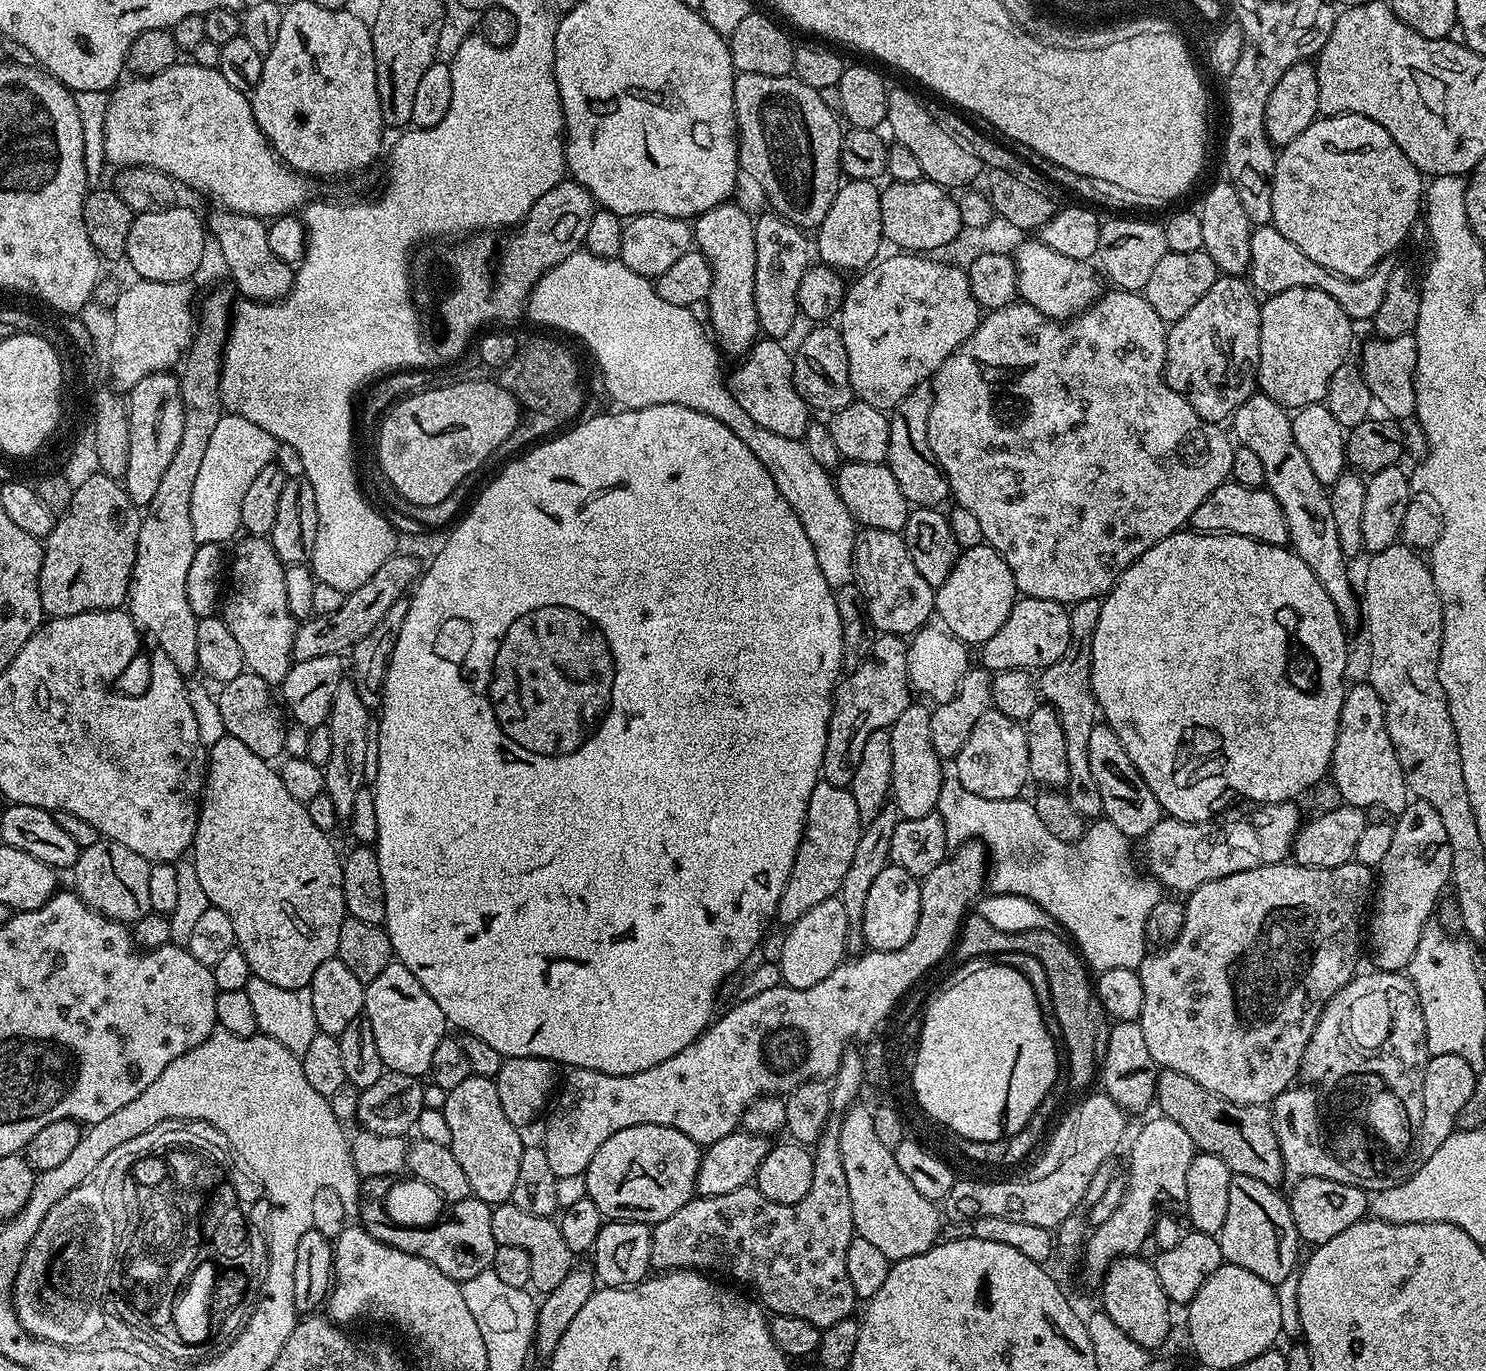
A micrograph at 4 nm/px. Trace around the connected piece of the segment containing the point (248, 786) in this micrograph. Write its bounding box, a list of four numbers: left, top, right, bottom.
[190,735,346,990]

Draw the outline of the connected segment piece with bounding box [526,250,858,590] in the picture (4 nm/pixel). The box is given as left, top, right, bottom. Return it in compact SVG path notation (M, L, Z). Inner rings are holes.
M587 250L570 254L570 258L551 268L532 287L526 305L526 316L534 323L561 328L577 336L592 351L604 375L604 388L620 403L617 405L621 409L663 404L686 406L710 414L710 418L718 418L722 426L730 426L730 430L754 450L758 462L770 470L770 478L774 478L782 498L786 498L794 514L798 514L798 522L802 522L802 530L806 530L806 538L810 538L810 546L814 546L818 567L826 582L834 590L853 583L858 525L850 510L846 510L835 479L829 469L814 462L803 440L782 438L782 434L762 430L758 422L738 406L727 383L722 382L722 376L720 380L717 347L705 325L696 321L696 314L691 308L662 302L656 295L655 283L647 276L634 274L634 270L618 258L598 258Z

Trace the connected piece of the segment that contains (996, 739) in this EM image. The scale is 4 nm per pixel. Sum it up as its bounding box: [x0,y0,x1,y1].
[954,710,1030,800]

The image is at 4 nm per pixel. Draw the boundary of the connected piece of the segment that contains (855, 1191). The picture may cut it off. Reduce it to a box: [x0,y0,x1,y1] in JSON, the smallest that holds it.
[840,1102,942,1262]

